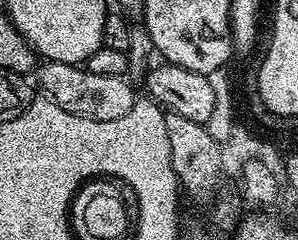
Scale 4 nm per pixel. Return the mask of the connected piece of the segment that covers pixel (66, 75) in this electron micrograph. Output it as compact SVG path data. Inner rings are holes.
M48 61L40 65L38 74L44 89L42 91L59 107L65 108L70 114L93 118L98 122L124 118L137 100L136 89L122 75L102 76L89 72L82 65Z

